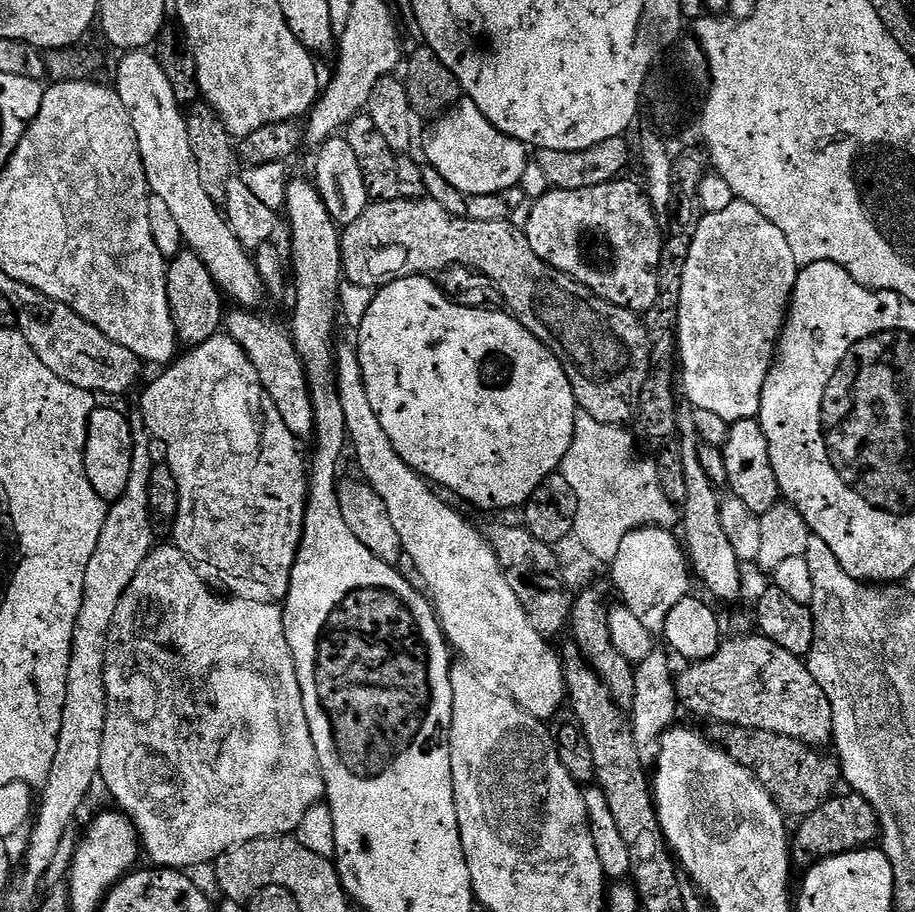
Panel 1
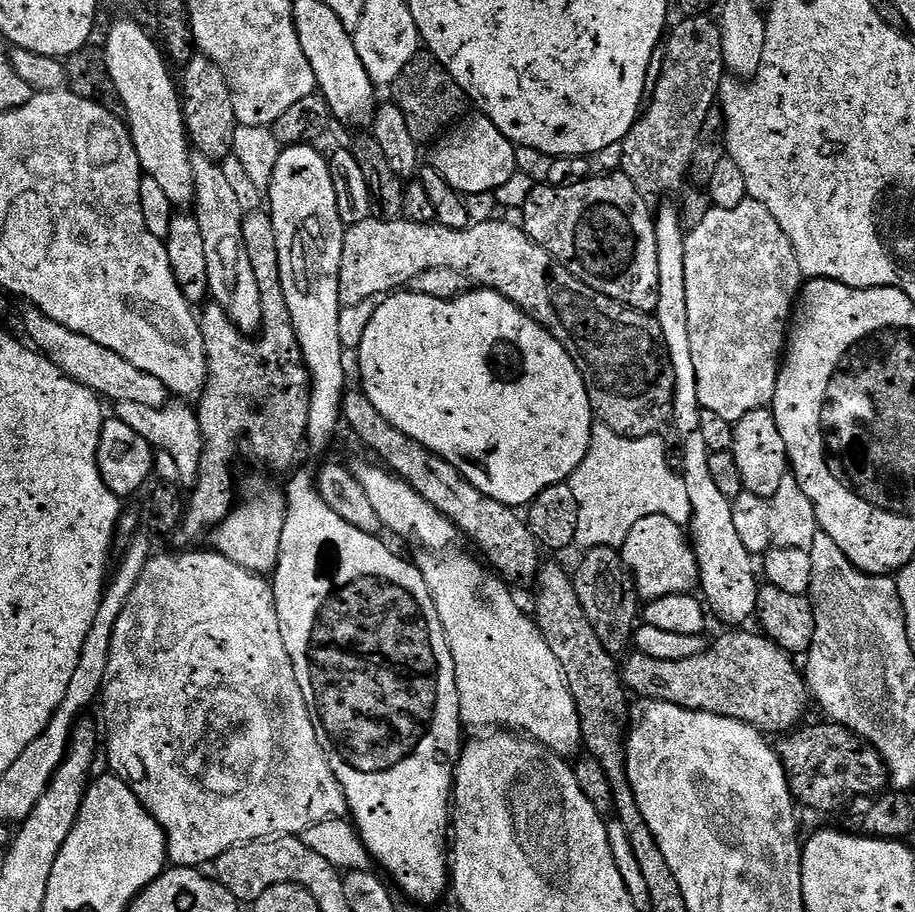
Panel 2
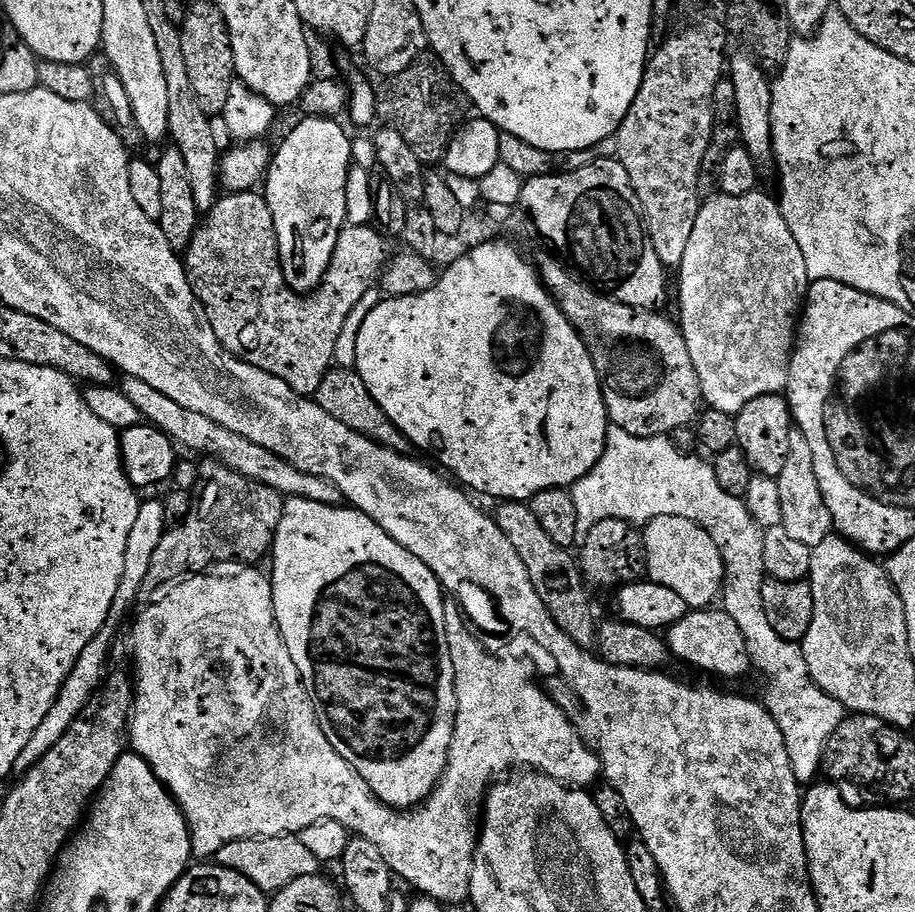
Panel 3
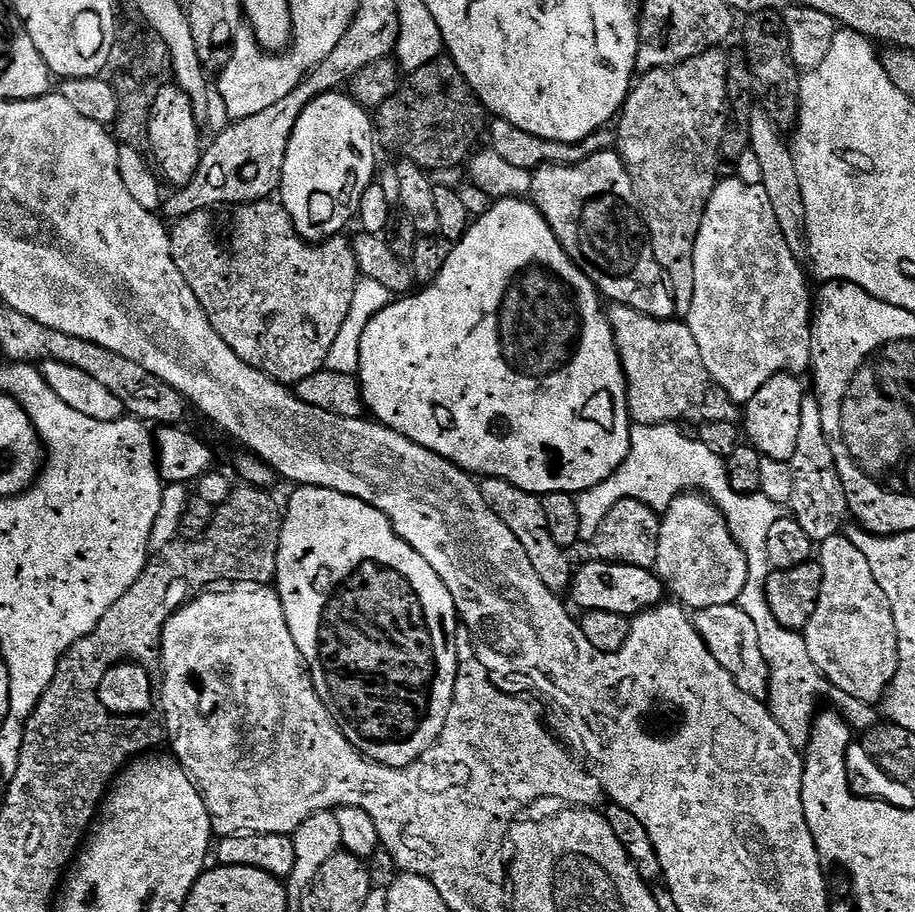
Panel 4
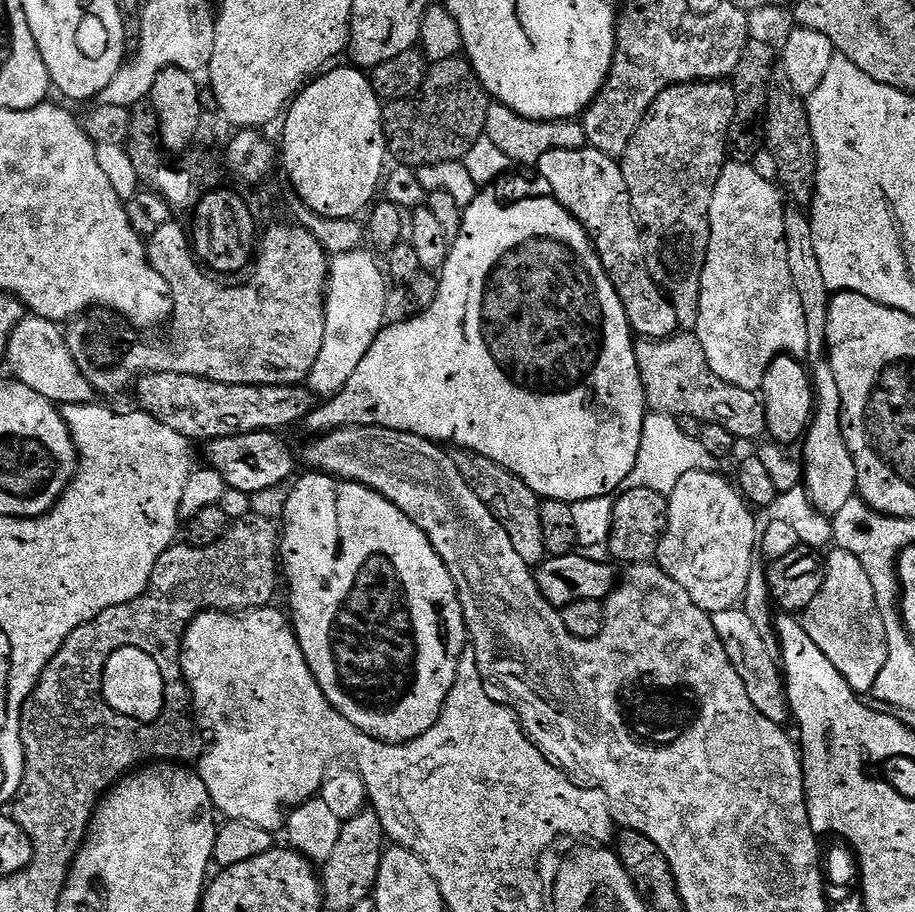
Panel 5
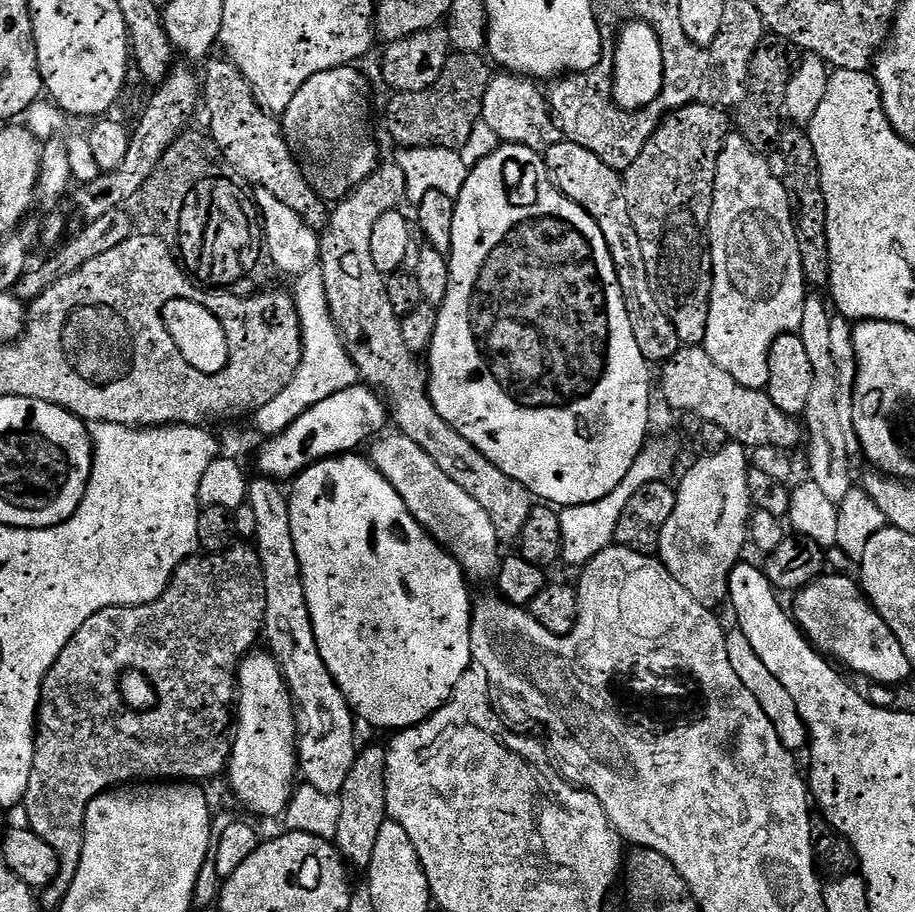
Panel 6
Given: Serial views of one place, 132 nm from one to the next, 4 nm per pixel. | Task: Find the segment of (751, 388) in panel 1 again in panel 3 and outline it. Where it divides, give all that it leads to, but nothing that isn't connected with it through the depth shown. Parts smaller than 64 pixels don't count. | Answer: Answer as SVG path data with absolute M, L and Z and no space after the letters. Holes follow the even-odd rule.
M763 191L747 192L741 196L725 196L715 194L703 201L700 213L696 216L694 230L690 234L690 242L686 242L686 254L682 254L682 262L678 269L680 275L680 316L678 327L684 333L686 350L690 350L690 362L698 374L700 395L703 403L713 412L724 412L727 416L735 417L754 398L775 396L783 393L788 385L788 363L792 360L792 350L796 346L796 333L798 321L802 315L804 301L808 294L810 283L806 274L806 262L802 258L802 250L798 250L798 242L794 242L794 234L786 226L783 214L780 213L779 203L768 196L763 196Z

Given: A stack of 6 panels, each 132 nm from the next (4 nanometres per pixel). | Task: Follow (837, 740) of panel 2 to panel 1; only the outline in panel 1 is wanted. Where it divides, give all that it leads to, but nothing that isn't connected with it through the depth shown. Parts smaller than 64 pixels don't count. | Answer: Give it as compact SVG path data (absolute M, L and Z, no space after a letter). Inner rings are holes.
M722 724L715 729L715 743L719 744L725 752L729 752L731 756L742 766L746 766L758 778L758 782L762 782L762 786L774 798L774 802L784 811L785 817L803 818L808 816L814 810L818 810L818 806L822 806L833 795L832 787L842 780L842 769L835 755L828 754L824 757L823 751L817 750L813 745L803 744L801 740L794 738L786 738L782 734L774 734L770 730L762 730L761 728L742 728L739 724Z

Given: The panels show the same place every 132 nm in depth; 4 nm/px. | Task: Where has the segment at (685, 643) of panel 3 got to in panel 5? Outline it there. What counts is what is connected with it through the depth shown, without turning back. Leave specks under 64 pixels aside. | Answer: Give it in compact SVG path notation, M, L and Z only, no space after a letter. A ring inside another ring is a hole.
M737 606L730 610L711 613L711 618L714 630L718 630L722 646L726 646L726 654L734 670L738 670L746 686L746 694L750 694L750 702L754 702L754 710L758 710L758 714L766 714L770 722L781 726L787 725L790 720L788 689L784 687L782 668L773 649L772 652L768 649L769 641L760 633L758 626L750 622L750 614L746 614L743 607Z

